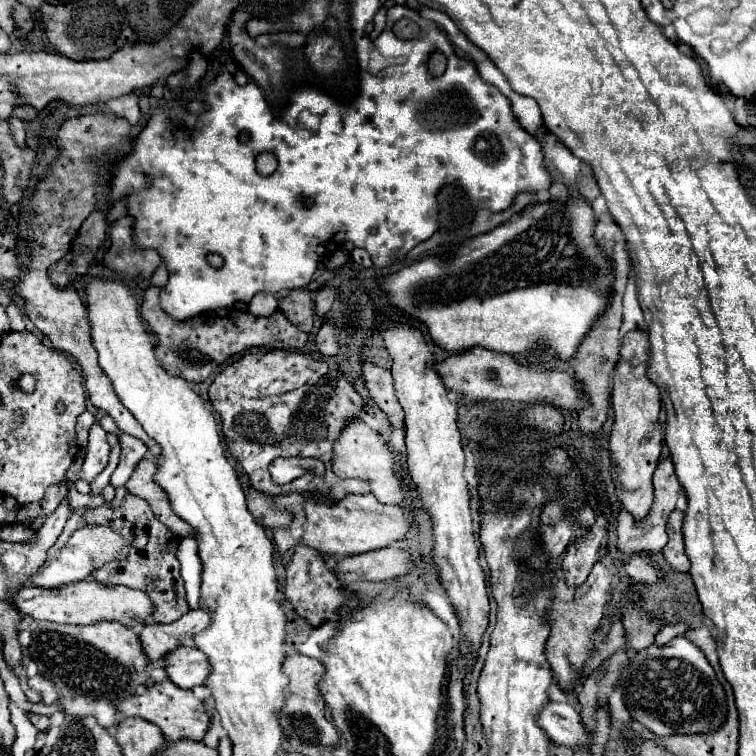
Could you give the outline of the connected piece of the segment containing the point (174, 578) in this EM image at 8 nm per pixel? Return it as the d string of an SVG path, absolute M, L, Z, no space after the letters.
M126 498L118 508L110 508L108 504L100 508L88 508L84 516L86 522L116 526L116 530L128 534L128 538L132 538L134 546L138 548L138 550L130 550L124 562L112 562L104 566L104 570L96 570L96 574L92 574L92 580L104 584L124 584L128 588L144 590L152 598L152 602L156 602L156 614L152 616L154 622L174 622L190 610L186 602L184 580L180 576L180 562L174 550L176 536L156 518L156 514L152 512L150 504L144 498Z

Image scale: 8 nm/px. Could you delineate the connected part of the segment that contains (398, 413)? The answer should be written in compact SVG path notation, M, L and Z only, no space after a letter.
M362 362L362 376L366 380L366 388L370 390L372 400L388 414L390 422L398 428L404 426L404 412L394 394L394 382L390 370L378 366L376 362Z

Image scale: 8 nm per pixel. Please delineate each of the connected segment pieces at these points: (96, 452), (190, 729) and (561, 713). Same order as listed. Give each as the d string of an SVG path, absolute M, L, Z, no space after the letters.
M98 422L90 428L90 438L88 438L88 446L86 446L86 460L82 466L82 474L84 474L86 482L94 480L108 464L110 444L108 444L106 436L108 436L108 432Z
M170 680L160 682L160 684L156 682L154 686L146 690L146 694L134 694L126 698L124 702L118 702L118 710L122 716L136 716L136 718L144 718L156 724L168 742L180 742L180 740L202 742L204 734L210 730L210 724L212 724L212 718L208 716L204 702L198 700L192 694L192 690L182 690Z
M548 702L548 706L544 706L544 714L540 714L540 724L552 742L568 746L576 752L592 752L594 738L584 728L582 718L572 704Z

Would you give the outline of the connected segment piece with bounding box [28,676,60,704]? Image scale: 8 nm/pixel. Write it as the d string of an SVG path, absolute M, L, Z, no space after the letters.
M34 676L34 678L30 678L30 680L28 680L28 686L30 686L32 690L36 690L36 692L42 694L44 704L54 704L54 702L58 702L58 698L60 698L56 686L54 686L48 678L44 678L44 676Z

